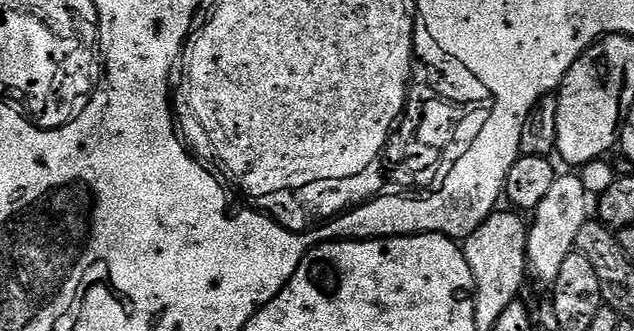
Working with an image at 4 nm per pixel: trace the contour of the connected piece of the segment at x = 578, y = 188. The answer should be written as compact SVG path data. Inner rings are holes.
M557 175L554 186L550 186L550 194L542 198L530 220L528 230L528 267L531 275L536 275L547 286L555 285L558 270L562 270L562 262L574 251L578 230L590 219L590 195L584 188L579 175Z

